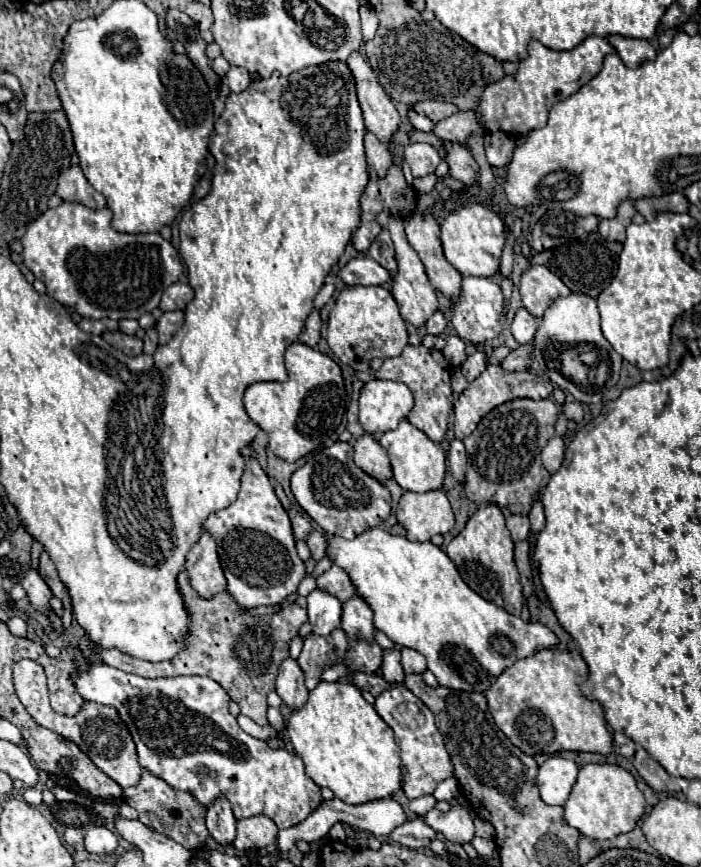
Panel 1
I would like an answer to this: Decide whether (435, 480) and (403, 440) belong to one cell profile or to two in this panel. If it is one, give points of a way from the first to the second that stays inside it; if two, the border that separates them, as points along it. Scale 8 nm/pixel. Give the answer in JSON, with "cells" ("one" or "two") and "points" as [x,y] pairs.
{"cells":"one","points":[[427,480]]}

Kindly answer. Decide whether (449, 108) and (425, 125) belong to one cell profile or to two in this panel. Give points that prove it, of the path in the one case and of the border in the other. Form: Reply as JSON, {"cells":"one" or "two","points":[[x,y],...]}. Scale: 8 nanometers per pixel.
{"cells":"two","points":[[412,108],[417,113],[419,113],[419,115],[424,115],[425,117],[431,119],[431,121],[433,121],[434,124]]}

